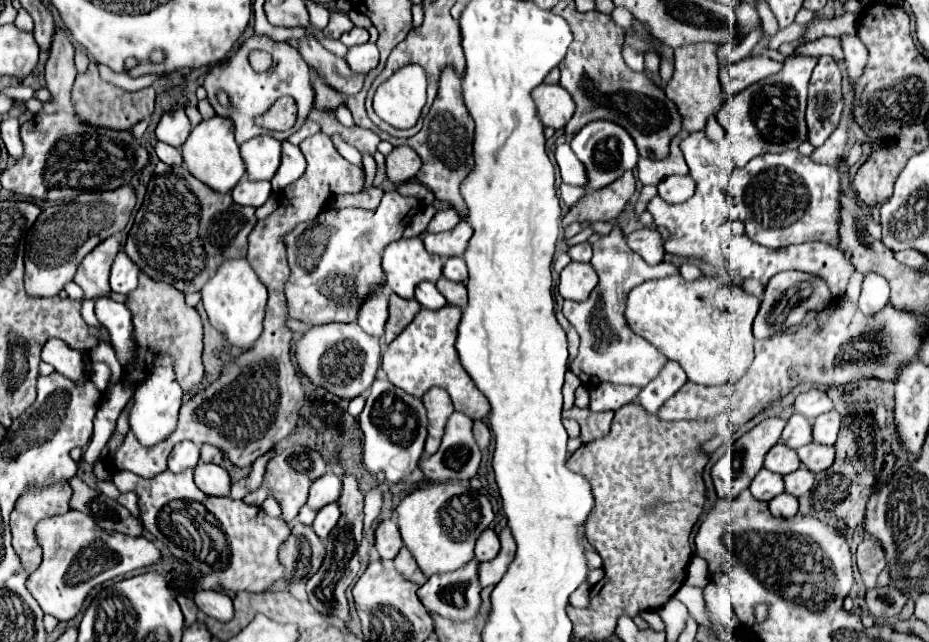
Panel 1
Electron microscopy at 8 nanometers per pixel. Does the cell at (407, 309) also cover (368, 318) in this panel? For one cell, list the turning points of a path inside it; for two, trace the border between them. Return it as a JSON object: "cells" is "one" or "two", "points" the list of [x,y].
{"cells":"two","points":[[382,339],[383,335],[385,335],[385,325],[389,316],[388,292]]}

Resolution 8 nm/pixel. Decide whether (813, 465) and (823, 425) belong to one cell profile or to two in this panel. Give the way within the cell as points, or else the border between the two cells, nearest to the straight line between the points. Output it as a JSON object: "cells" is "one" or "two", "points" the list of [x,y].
{"cells":"two","points":[[813,441],[817,442],[818,444],[823,444],[824,446],[834,447]]}

